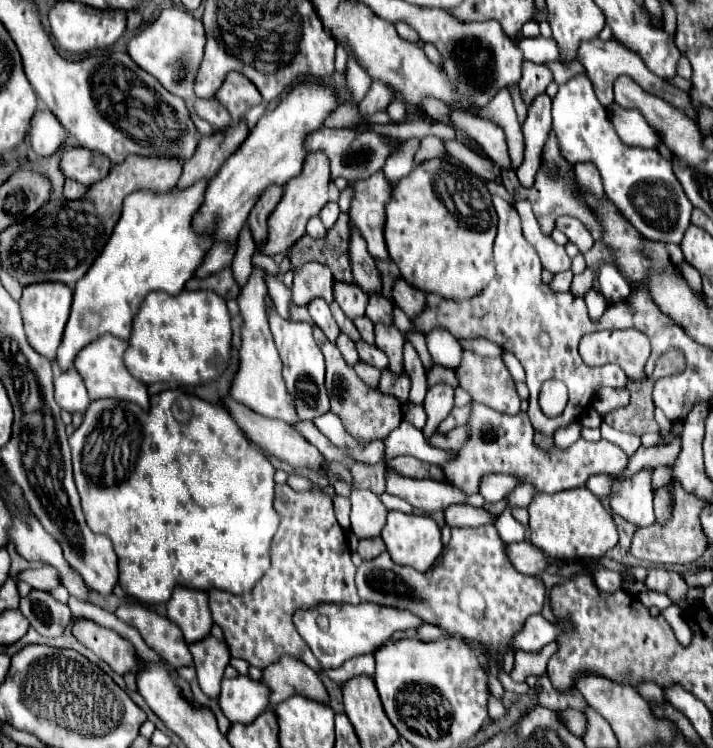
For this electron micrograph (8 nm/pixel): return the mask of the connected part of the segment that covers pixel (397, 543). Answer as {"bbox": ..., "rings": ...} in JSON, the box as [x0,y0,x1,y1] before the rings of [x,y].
{"bbox":[381,510,443,572],"rings":[[[391,510],[387,514],[387,524],[385,524],[383,532],[381,532],[381,538],[385,540],[385,546],[387,546],[391,558],[397,564],[413,566],[419,572],[429,570],[433,566],[433,562],[439,558],[439,554],[443,552],[441,528],[427,514],[405,514],[405,512],[399,512],[399,510]]]}

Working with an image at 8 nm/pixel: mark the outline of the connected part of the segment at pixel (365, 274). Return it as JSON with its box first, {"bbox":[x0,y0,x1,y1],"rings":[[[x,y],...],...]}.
{"bbox":[349,222,381,294],"rings":[[[349,222],[349,234],[351,234],[351,272],[353,272],[355,282],[367,294],[379,292],[381,282],[379,282],[379,274],[375,268],[375,260],[371,258],[371,254],[367,254],[367,246],[363,238],[359,238],[359,230],[355,230],[351,222]]]}

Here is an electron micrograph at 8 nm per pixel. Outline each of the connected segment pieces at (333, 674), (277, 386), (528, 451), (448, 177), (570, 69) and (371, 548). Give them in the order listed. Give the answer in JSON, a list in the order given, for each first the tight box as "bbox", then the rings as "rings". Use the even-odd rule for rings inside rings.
[{"bbox":[327,654,375,686],"rings":[[[365,654],[351,658],[341,668],[327,670],[329,678],[335,680],[339,686],[341,686],[341,682],[345,682],[345,680],[349,680],[353,676],[359,676],[359,674],[373,676],[373,672],[375,672],[375,659],[373,654]]]},{"bbox":[231,266,299,424],"rings":[[[255,266],[239,296],[239,306],[245,318],[245,326],[241,330],[241,336],[243,336],[243,346],[239,350],[241,366],[235,376],[231,396],[237,402],[249,406],[253,412],[267,414],[267,418],[279,418],[293,424],[293,422],[299,422],[299,416],[295,414],[295,402],[291,402],[291,394],[287,394],[287,388],[281,376],[281,360],[279,360],[275,342],[271,338],[271,330],[269,330],[267,314],[265,314],[265,296],[267,296],[265,272]]]},{"bbox":[443,404,627,496],"rings":[[[473,404],[473,412],[469,418],[471,426],[471,440],[459,450],[459,458],[447,466],[443,466],[445,476],[459,486],[467,496],[475,494],[479,488],[479,478],[489,472],[507,472],[507,474],[517,474],[521,482],[535,484],[539,492],[559,492],[559,490],[569,490],[569,488],[579,488],[585,484],[585,480],[593,474],[615,474],[619,476],[627,468],[627,454],[607,442],[587,442],[587,440],[577,440],[575,446],[569,450],[561,452],[557,448],[549,452],[543,452],[533,444],[534,428],[527,418],[525,412],[519,412],[515,416],[499,414],[487,406]]]},{"bbox":[385,158,497,300],"rings":[[[433,158],[413,168],[409,176],[395,184],[393,196],[385,210],[385,242],[389,256],[411,286],[423,292],[439,294],[443,298],[459,300],[479,294],[479,290],[483,290],[483,286],[487,286],[487,282],[491,282],[495,276],[493,240],[497,232],[497,214],[491,202],[491,194],[485,182],[459,160]]]},{"bbox":[545,60,583,84],"rings":[[[575,60],[571,64],[562,64],[560,62],[549,62],[545,64],[548,68],[553,70],[553,76],[555,76],[555,82],[557,84],[565,84],[569,78],[577,76],[577,74],[583,74],[583,66]]]},{"bbox":[357,536,385,560],"rings":[[[379,536],[377,538],[363,538],[363,540],[359,540],[359,546],[357,546],[357,554],[361,556],[361,560],[371,560],[371,558],[379,556],[383,550],[385,550],[385,546]]]}]

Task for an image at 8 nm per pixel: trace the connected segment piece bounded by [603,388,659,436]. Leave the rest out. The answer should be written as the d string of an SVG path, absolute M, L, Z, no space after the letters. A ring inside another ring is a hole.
M641 388L631 392L631 404L625 408L617 408L603 416L603 420L613 426L615 430L633 432L637 436L645 432L659 432L659 426L653 418L653 400L651 400L651 388Z

